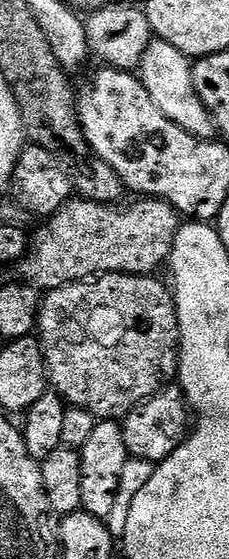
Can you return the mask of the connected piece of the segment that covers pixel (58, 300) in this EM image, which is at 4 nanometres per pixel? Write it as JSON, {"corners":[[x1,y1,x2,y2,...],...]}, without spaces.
{"corners":[[109,272,86,282,52,288,39,305,37,339,43,346,49,384,73,408,95,416,96,421,122,421,144,400,172,383,179,370,179,319,172,289,154,275,134,276]]}

